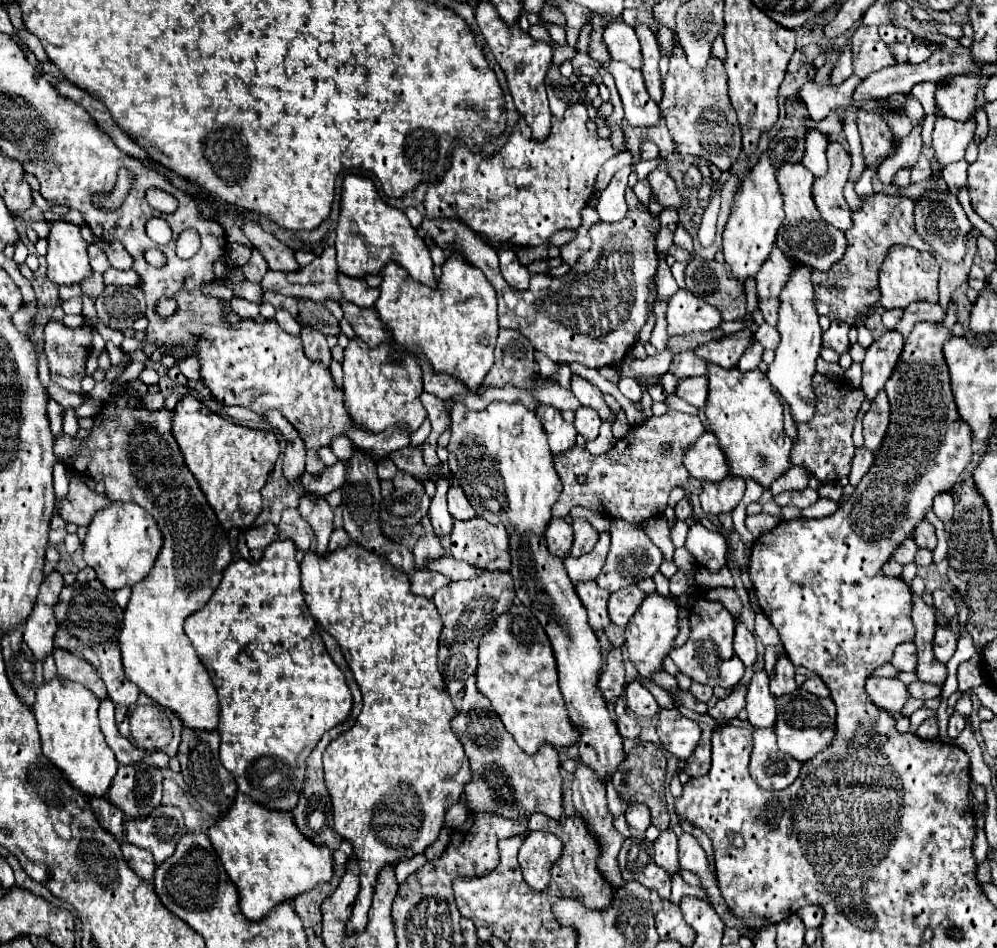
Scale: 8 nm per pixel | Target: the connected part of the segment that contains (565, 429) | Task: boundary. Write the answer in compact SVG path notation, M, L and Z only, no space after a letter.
M540 404L536 414L542 420L542 426L544 426L546 434L548 434L548 444L550 444L550 450L552 450L554 456L560 454L562 450L568 450L568 448L574 446L574 442L576 442L576 428L562 420L560 410Z

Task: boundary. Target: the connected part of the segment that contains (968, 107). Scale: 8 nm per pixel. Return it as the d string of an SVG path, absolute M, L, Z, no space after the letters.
M956 76L950 82L936 84L936 106L954 120L966 120L974 114L978 76Z

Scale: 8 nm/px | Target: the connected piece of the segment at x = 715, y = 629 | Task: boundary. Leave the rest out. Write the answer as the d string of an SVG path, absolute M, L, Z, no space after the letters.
M700 598L696 606L690 608L690 638L686 640L684 646L674 648L670 652L670 658L674 660L678 670L690 676L694 682L706 686L732 688L740 682L744 674L744 664L732 650L732 638L734 638L732 614L720 602L710 602Z

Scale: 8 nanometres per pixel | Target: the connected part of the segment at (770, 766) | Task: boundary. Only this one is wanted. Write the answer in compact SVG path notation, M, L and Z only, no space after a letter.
M754 728L754 748L750 756L750 776L766 790L782 790L790 786L802 768L798 760L786 756L776 746L772 728Z

